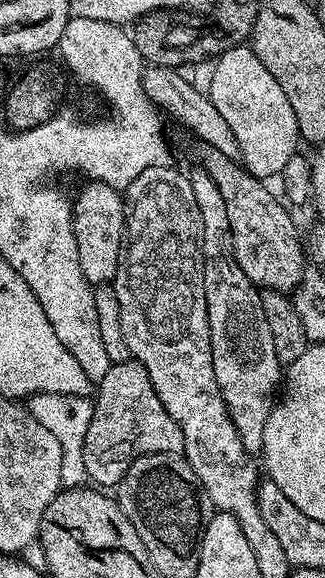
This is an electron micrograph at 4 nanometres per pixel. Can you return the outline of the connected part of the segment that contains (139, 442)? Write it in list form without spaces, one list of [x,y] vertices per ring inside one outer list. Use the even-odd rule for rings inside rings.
[[[132,358],[120,364],[112,364],[111,369],[105,374],[105,378],[97,381],[97,391],[94,393],[93,403],[95,406],[93,422],[89,422],[89,434],[85,434],[85,470],[87,479],[92,485],[118,485],[119,479],[129,470],[129,466],[133,466],[133,462],[137,462],[137,458],[142,456],[158,452],[182,453],[181,426],[169,414],[169,410],[165,410],[165,406],[161,406],[161,398],[157,398],[157,394],[153,390],[153,382],[149,378],[145,366],[141,366],[138,360]]]

